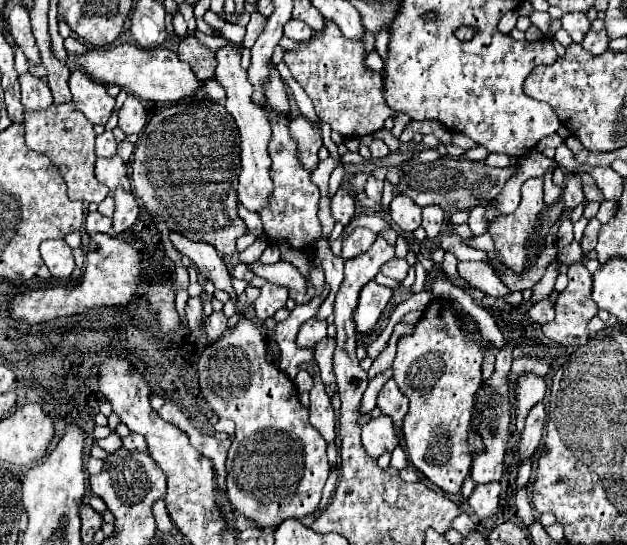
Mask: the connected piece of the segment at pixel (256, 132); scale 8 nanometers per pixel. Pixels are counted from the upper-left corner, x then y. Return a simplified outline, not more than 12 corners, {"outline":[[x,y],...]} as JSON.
{"outline":[[235,45],[217,51],[215,81],[241,135],[239,203],[263,209],[273,191],[271,125]]}

